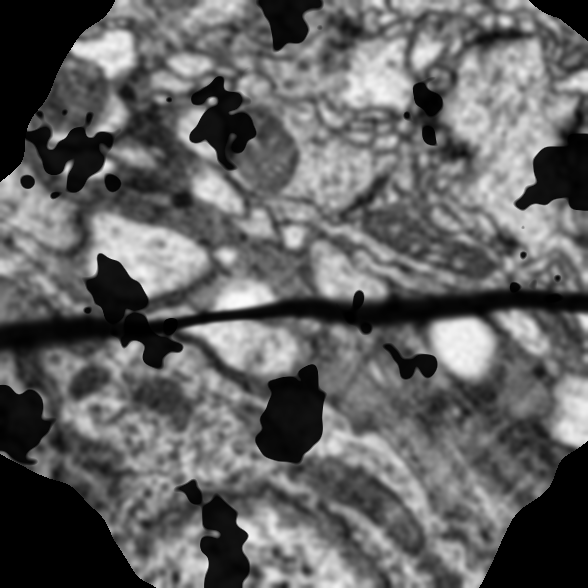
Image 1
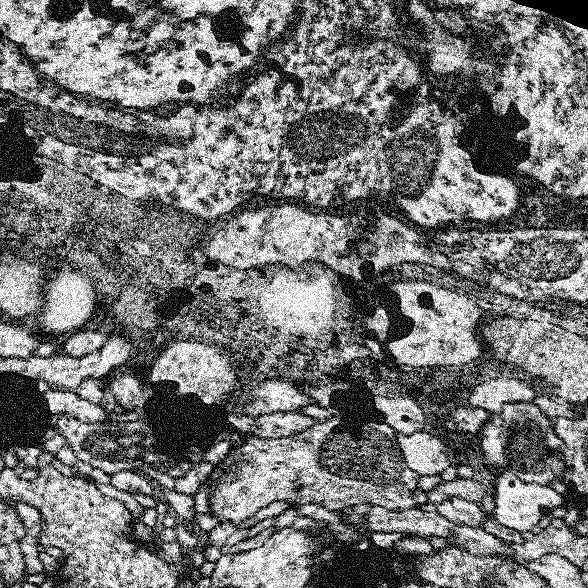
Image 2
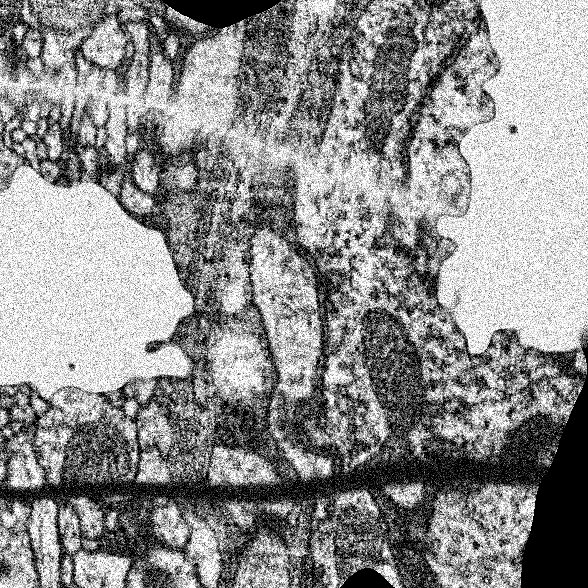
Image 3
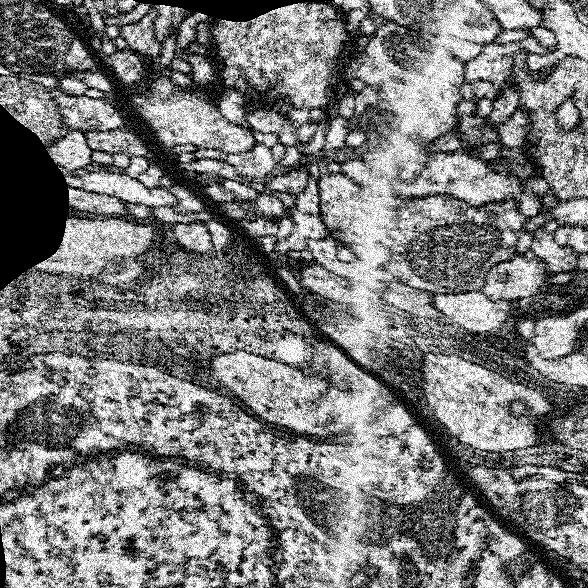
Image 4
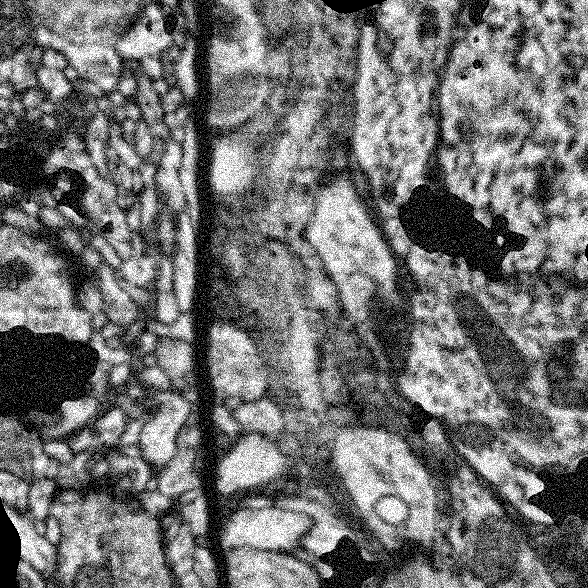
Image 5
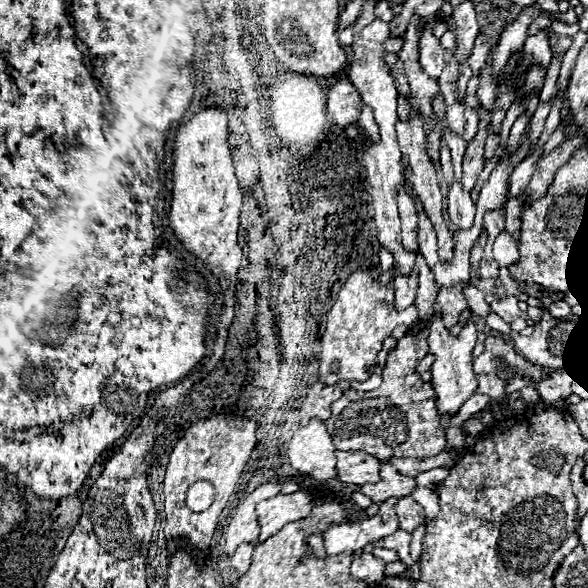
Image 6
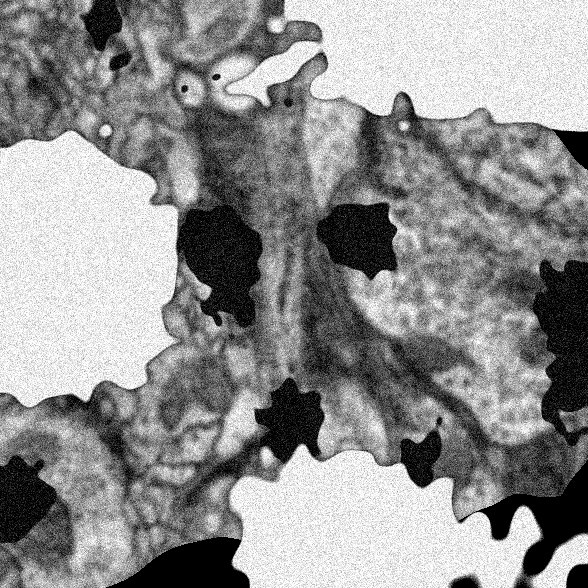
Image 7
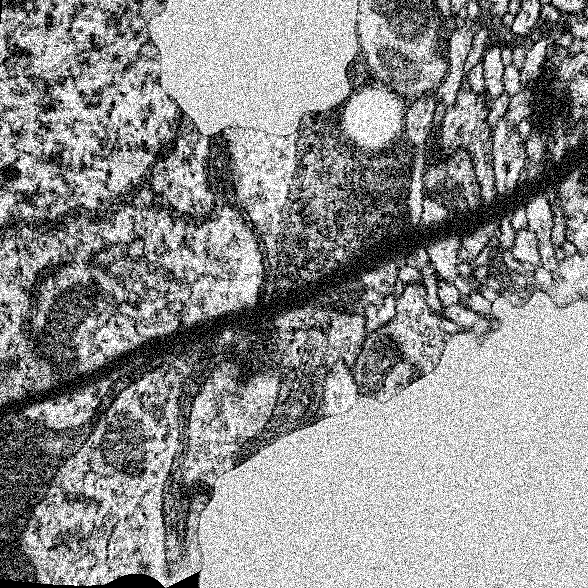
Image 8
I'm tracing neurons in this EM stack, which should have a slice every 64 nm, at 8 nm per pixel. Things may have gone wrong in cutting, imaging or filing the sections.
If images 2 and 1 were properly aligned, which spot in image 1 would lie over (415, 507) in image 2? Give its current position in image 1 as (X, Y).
(237, 73)

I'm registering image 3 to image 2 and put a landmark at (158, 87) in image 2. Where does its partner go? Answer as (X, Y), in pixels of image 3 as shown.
(435, 186)

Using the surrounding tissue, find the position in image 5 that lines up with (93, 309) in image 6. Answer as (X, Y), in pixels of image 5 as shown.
(476, 350)

